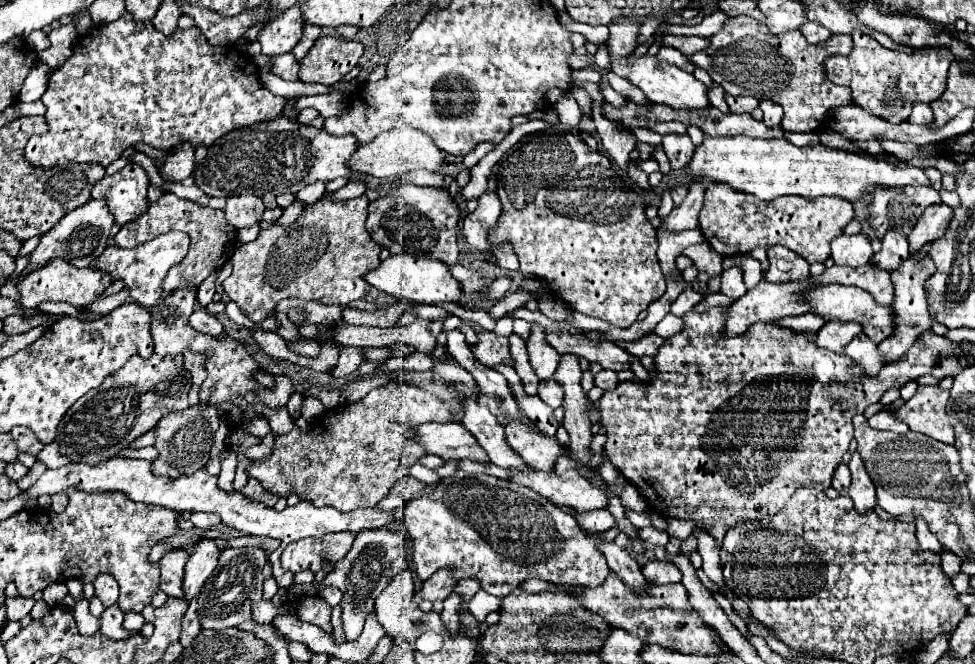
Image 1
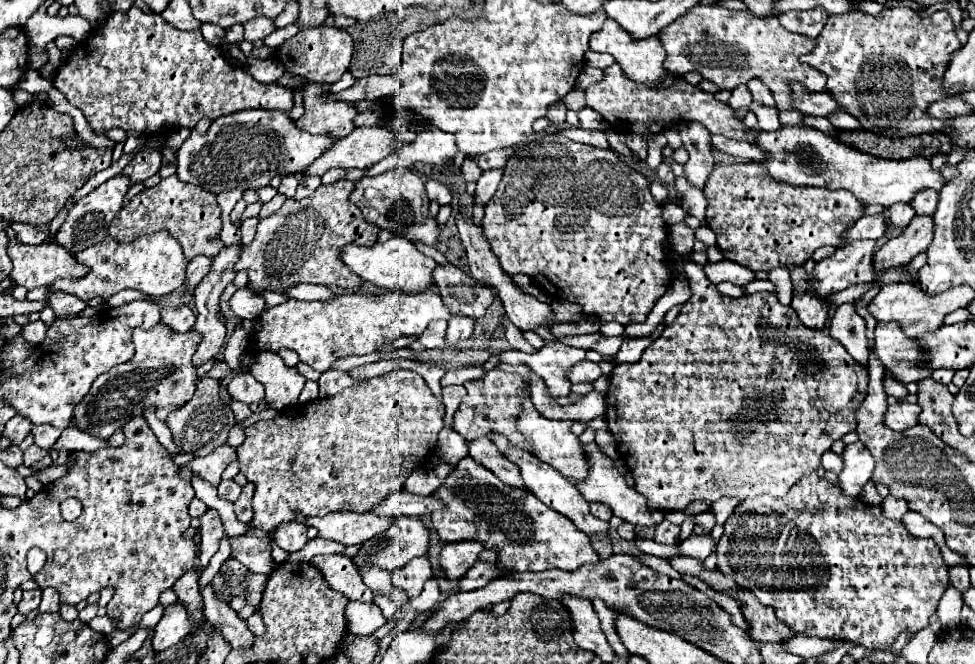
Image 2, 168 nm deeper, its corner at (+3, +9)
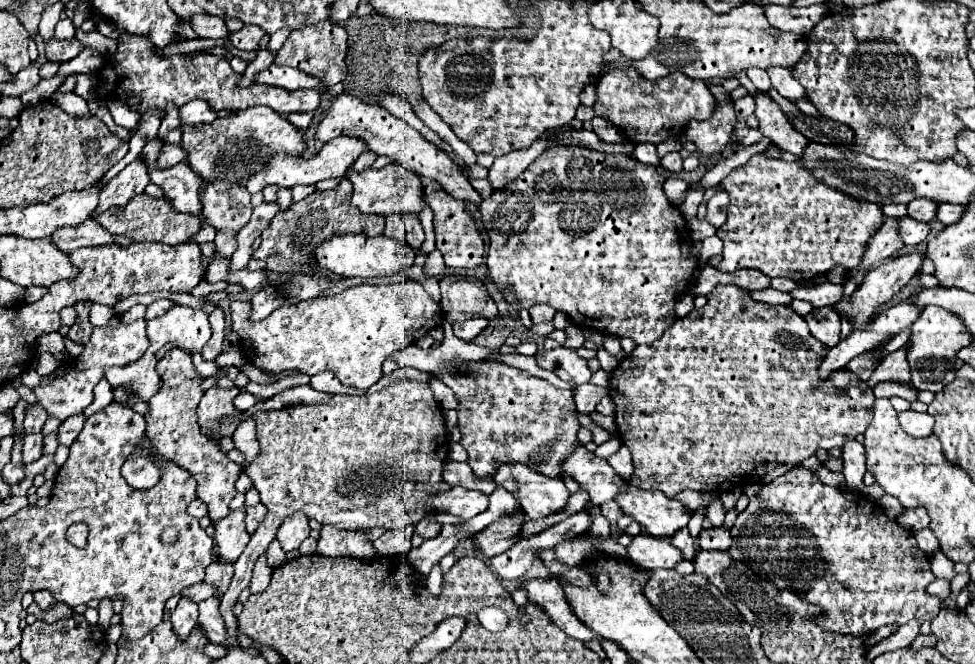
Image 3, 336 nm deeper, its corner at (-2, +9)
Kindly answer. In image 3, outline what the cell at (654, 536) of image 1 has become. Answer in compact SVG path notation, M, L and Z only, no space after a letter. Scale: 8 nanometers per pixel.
M689 529L685 531L677 531L677 535L673 535L671 543L683 553L683 559L695 559L695 553L697 553L697 545L693 543L691 535L689 535Z

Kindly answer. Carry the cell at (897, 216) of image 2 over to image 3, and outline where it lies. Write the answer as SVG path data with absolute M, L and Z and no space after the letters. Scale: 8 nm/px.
M913 199L913 201L907 205L907 209L909 209L907 215L913 217L913 219L917 219L917 221L929 223L929 221L935 219L937 207L939 207L939 203L933 201L933 199Z

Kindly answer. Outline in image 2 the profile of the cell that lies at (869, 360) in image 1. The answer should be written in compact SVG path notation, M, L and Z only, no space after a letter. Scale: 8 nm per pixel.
M878 323L874 327L872 353L882 361L886 369L894 371L902 383L920 381L932 373L932 369L916 367L916 363L924 359L920 355L920 345L912 337L906 337L898 323Z

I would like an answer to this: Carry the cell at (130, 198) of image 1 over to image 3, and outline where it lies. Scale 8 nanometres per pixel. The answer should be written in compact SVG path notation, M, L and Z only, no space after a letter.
M165 143L165 145L163 145L163 151L161 151L159 163L161 163L161 167L173 167L173 165L185 161L185 157L187 157L185 153L187 153L187 151L185 151L181 145Z

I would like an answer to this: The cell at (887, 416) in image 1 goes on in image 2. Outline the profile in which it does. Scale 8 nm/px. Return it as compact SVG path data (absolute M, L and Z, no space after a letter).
M898 403L888 407L884 415L884 425L894 431L904 431L906 427L912 427L918 423L920 407L916 403Z

